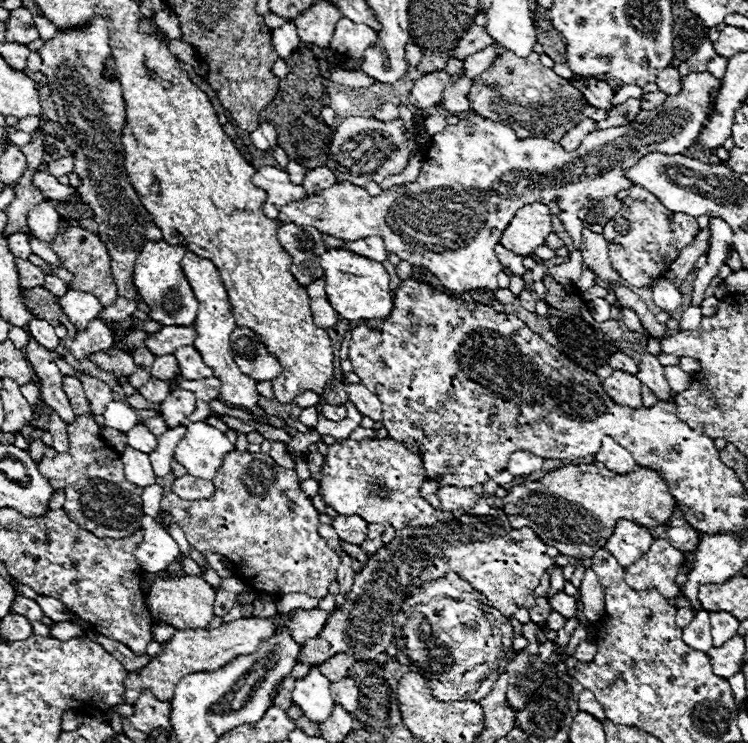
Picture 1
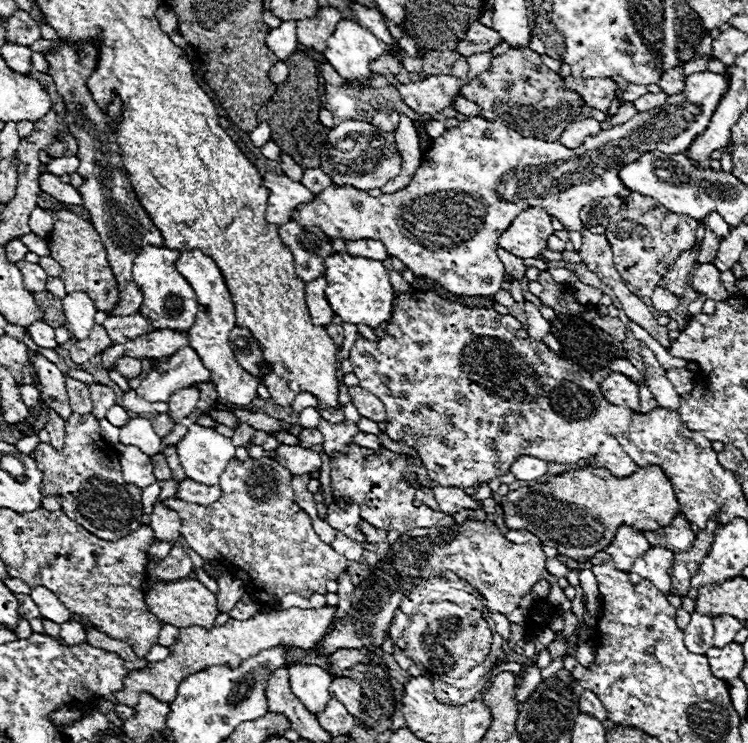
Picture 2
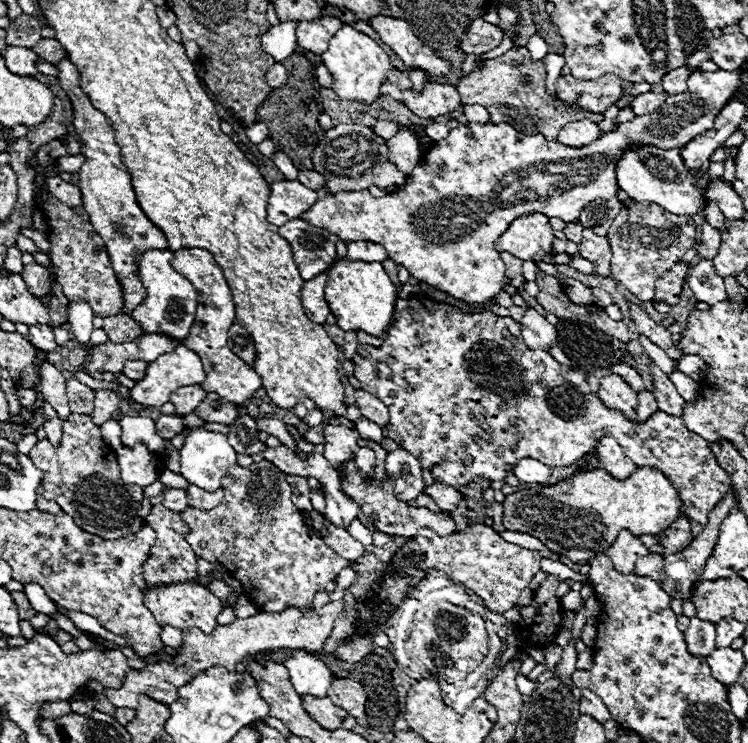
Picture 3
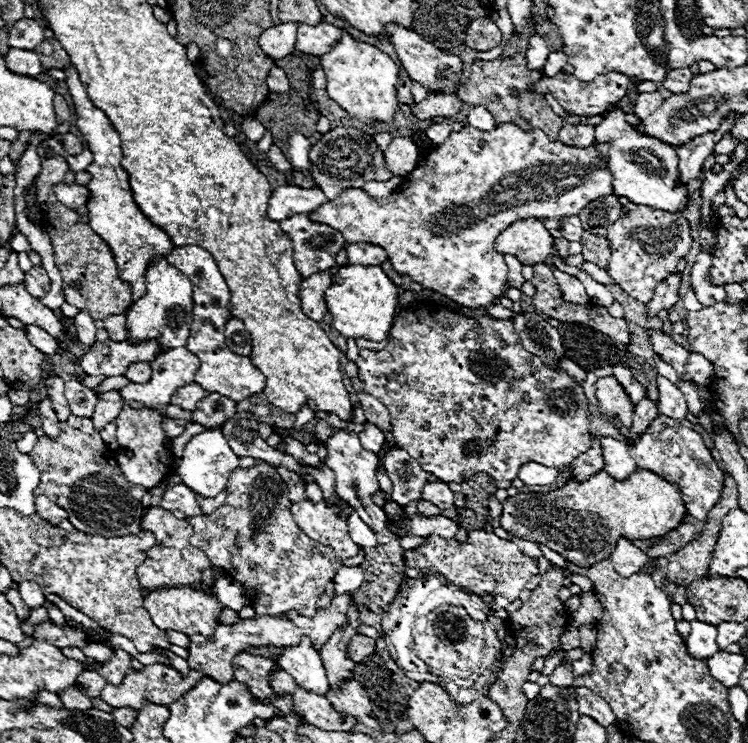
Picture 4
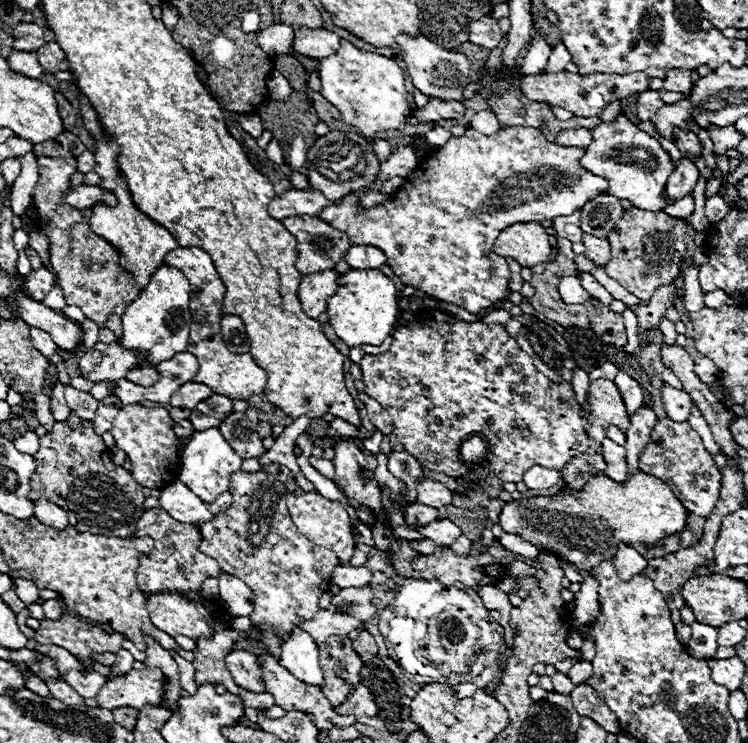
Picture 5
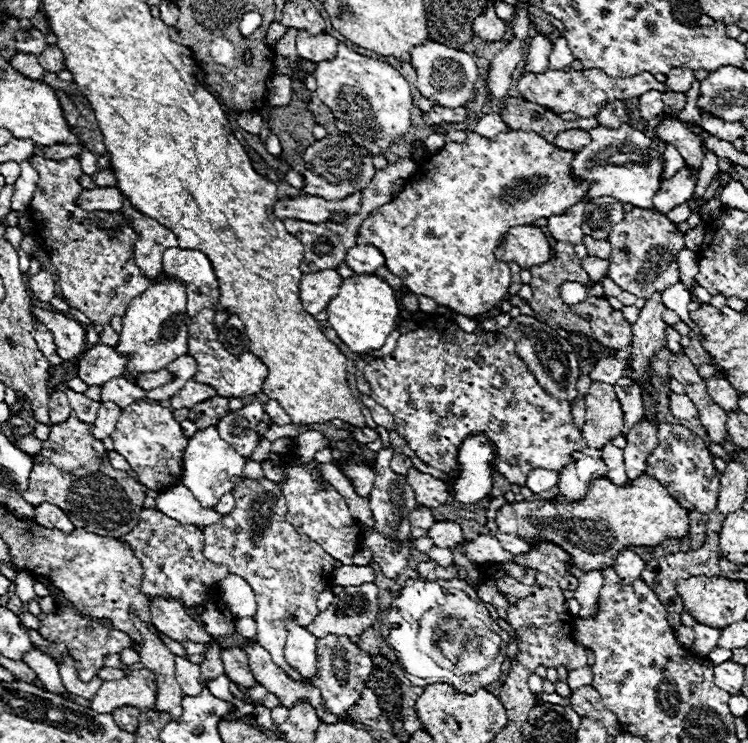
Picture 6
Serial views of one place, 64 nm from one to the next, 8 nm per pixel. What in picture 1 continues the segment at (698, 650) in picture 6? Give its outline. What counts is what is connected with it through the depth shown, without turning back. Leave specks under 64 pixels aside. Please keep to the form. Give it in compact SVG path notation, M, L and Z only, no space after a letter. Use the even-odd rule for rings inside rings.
M706 610L694 614L694 620L684 628L682 638L690 648L708 652L708 648L712 644L712 636L710 636L710 618L708 618Z

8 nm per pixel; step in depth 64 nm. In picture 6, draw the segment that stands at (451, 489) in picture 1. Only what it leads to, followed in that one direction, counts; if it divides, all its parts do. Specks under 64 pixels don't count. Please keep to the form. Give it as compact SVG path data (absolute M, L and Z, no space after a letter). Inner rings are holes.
M418 470L408 472L408 482L416 494L416 502L424 504L428 508L438 508L450 500L450 488L438 478L432 478L430 474L422 474Z

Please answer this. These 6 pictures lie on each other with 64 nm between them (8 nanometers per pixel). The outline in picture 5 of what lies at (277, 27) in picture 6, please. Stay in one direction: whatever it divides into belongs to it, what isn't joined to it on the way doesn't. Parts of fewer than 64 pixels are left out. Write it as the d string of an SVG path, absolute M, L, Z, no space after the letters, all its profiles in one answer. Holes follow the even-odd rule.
M272 24L264 32L258 32L258 46L270 56L288 54L292 40L294 40L294 28L290 28L288 24Z

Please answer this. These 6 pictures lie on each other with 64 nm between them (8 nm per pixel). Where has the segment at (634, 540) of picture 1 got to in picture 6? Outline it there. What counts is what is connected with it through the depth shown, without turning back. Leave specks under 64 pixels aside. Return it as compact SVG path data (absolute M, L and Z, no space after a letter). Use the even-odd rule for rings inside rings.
M628 548L620 550L620 554L618 554L618 558L616 558L616 564L614 564L614 568L616 568L616 572L618 572L618 578L620 578L620 582L624 582L624 584L630 584L632 580L640 578L644 566L646 566L646 562L644 562L636 552L632 552L632 550L628 550Z

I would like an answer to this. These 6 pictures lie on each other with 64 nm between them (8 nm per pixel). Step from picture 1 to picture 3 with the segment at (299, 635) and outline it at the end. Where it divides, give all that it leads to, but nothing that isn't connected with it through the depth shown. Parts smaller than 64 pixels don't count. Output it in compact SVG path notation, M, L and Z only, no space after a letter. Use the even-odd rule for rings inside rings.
M342 600L330 602L324 608L314 610L298 610L286 608L282 612L260 612L250 618L236 618L226 626L218 626L214 632L204 634L198 628L182 632L182 646L178 654L174 654L174 662L158 662L148 664L142 670L128 670L124 678L124 686L120 690L104 690L106 698L116 708L138 708L138 696L146 694L156 702L170 704L178 700L178 688L186 684L192 676L204 672L210 666L224 666L228 670L236 670L236 666L244 658L252 658L264 650L278 650L278 648L306 648L310 652L320 652L324 640L332 632L332 624L342 612Z

